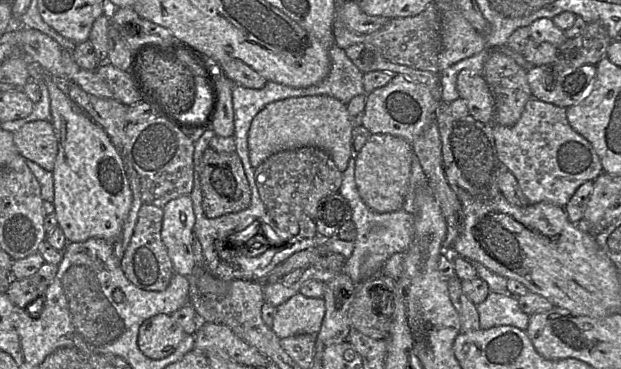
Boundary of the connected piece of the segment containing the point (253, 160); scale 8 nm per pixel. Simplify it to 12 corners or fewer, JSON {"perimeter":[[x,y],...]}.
{"perimeter":[[328,95],[266,105],[248,132],[250,163],[313,146],[342,173],[347,105]]}

